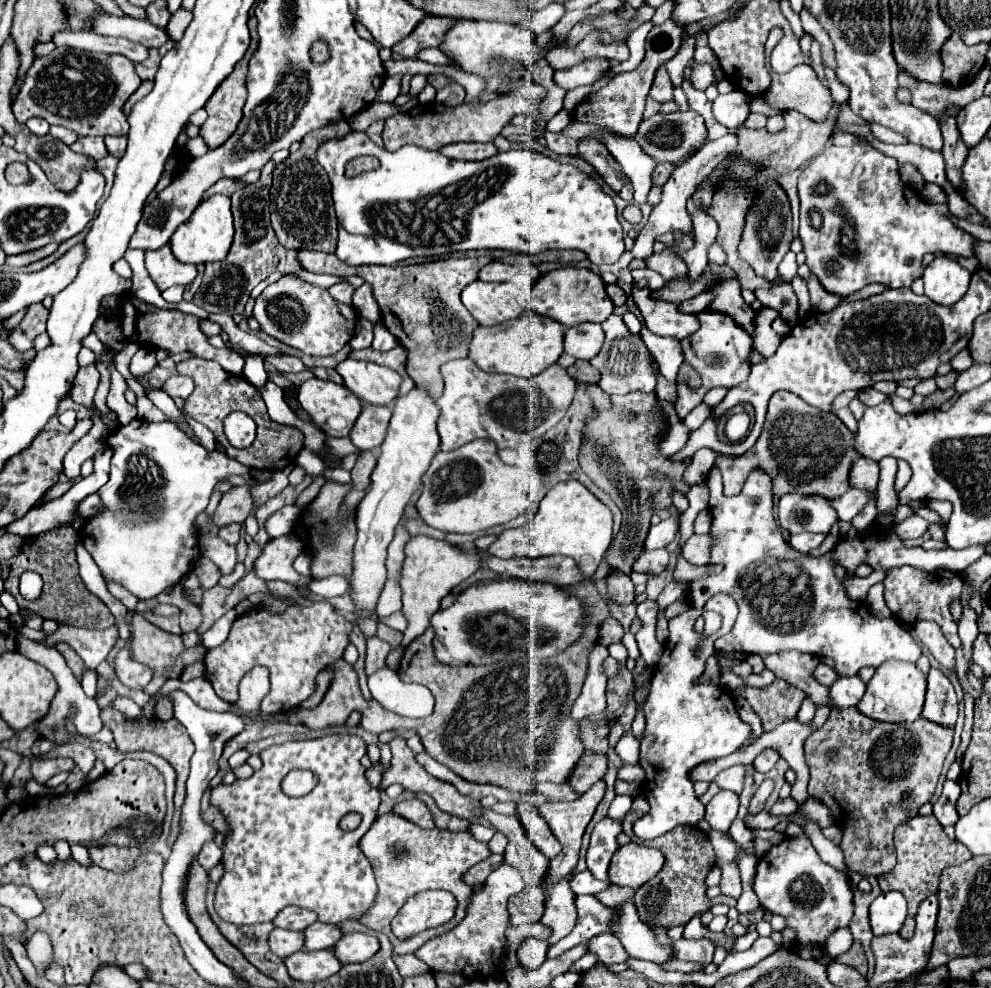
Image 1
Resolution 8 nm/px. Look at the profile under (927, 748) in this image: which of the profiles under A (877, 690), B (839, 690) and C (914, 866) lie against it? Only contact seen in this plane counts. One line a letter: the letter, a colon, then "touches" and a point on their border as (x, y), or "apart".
A: touches (884, 721)
B: touches (843, 709)
C: touches (895, 845)

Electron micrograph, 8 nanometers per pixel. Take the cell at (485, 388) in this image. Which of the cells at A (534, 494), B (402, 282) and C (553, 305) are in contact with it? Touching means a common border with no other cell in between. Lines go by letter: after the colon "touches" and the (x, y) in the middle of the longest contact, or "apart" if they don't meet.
A: touches (470, 442)
B: touches (442, 374)
C: apart

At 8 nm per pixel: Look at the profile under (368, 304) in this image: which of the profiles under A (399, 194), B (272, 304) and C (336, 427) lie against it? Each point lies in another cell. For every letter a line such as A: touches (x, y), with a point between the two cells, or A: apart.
A: apart
B: touches (355, 310)
C: apart

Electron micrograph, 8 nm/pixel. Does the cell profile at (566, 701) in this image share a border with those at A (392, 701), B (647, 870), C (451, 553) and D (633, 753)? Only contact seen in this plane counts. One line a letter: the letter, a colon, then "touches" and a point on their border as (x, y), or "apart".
A: touches (408, 716)
B: apart
C: touches (417, 636)
D: apart

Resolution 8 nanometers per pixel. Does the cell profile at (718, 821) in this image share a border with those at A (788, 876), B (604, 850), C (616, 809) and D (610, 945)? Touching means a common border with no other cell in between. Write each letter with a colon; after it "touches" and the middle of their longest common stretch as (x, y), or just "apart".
A: apart
B: apart
C: apart
D: apart

